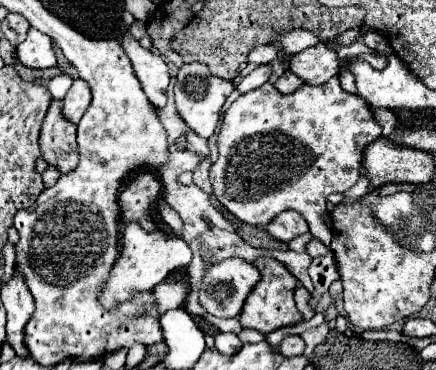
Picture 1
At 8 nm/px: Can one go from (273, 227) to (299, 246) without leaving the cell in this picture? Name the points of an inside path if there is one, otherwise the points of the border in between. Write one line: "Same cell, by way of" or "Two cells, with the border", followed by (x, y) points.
Two cells, with the border (288, 243), (290, 242), (290, 240), (292, 240), (292, 238), (305, 234), (309, 231)

